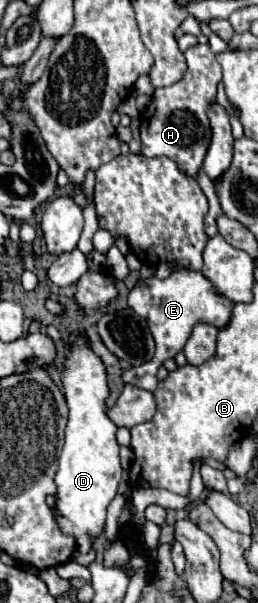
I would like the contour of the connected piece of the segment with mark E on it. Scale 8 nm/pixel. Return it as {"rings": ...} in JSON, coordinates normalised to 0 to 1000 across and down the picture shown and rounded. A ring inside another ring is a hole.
{"rings":[[[686,444],[632,464],[616,464],[601,458],[570,461],[570,464],[539,464],[523,471],[523,478],[500,484],[500,507],[547,527],[570,531],[578,547],[601,561],[609,580],[601,580],[601,590],[593,590],[585,600],[477,617],[477,630],[492,637],[523,637],[523,640],[562,643],[578,650],[593,650],[609,643],[616,607],[632,607],[640,597],[678,594],[678,587],[709,580],[709,574],[717,574],[717,567],[725,567],[756,537],[802,534],[802,537],[833,541],[841,547],[857,547],[888,537],[895,514],[903,514],[903,504],[880,494],[833,488],[826,471],[779,451],[733,448],[733,444]]]}

